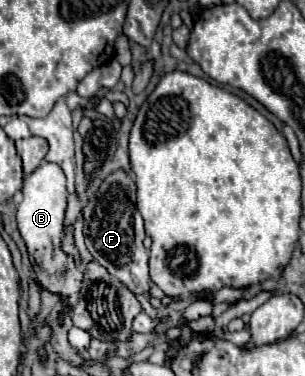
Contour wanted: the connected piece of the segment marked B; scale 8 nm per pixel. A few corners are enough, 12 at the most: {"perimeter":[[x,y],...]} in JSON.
{"perimeter":[[65,174],[25,176],[17,226],[39,284],[79,300],[83,274],[61,250]]}

